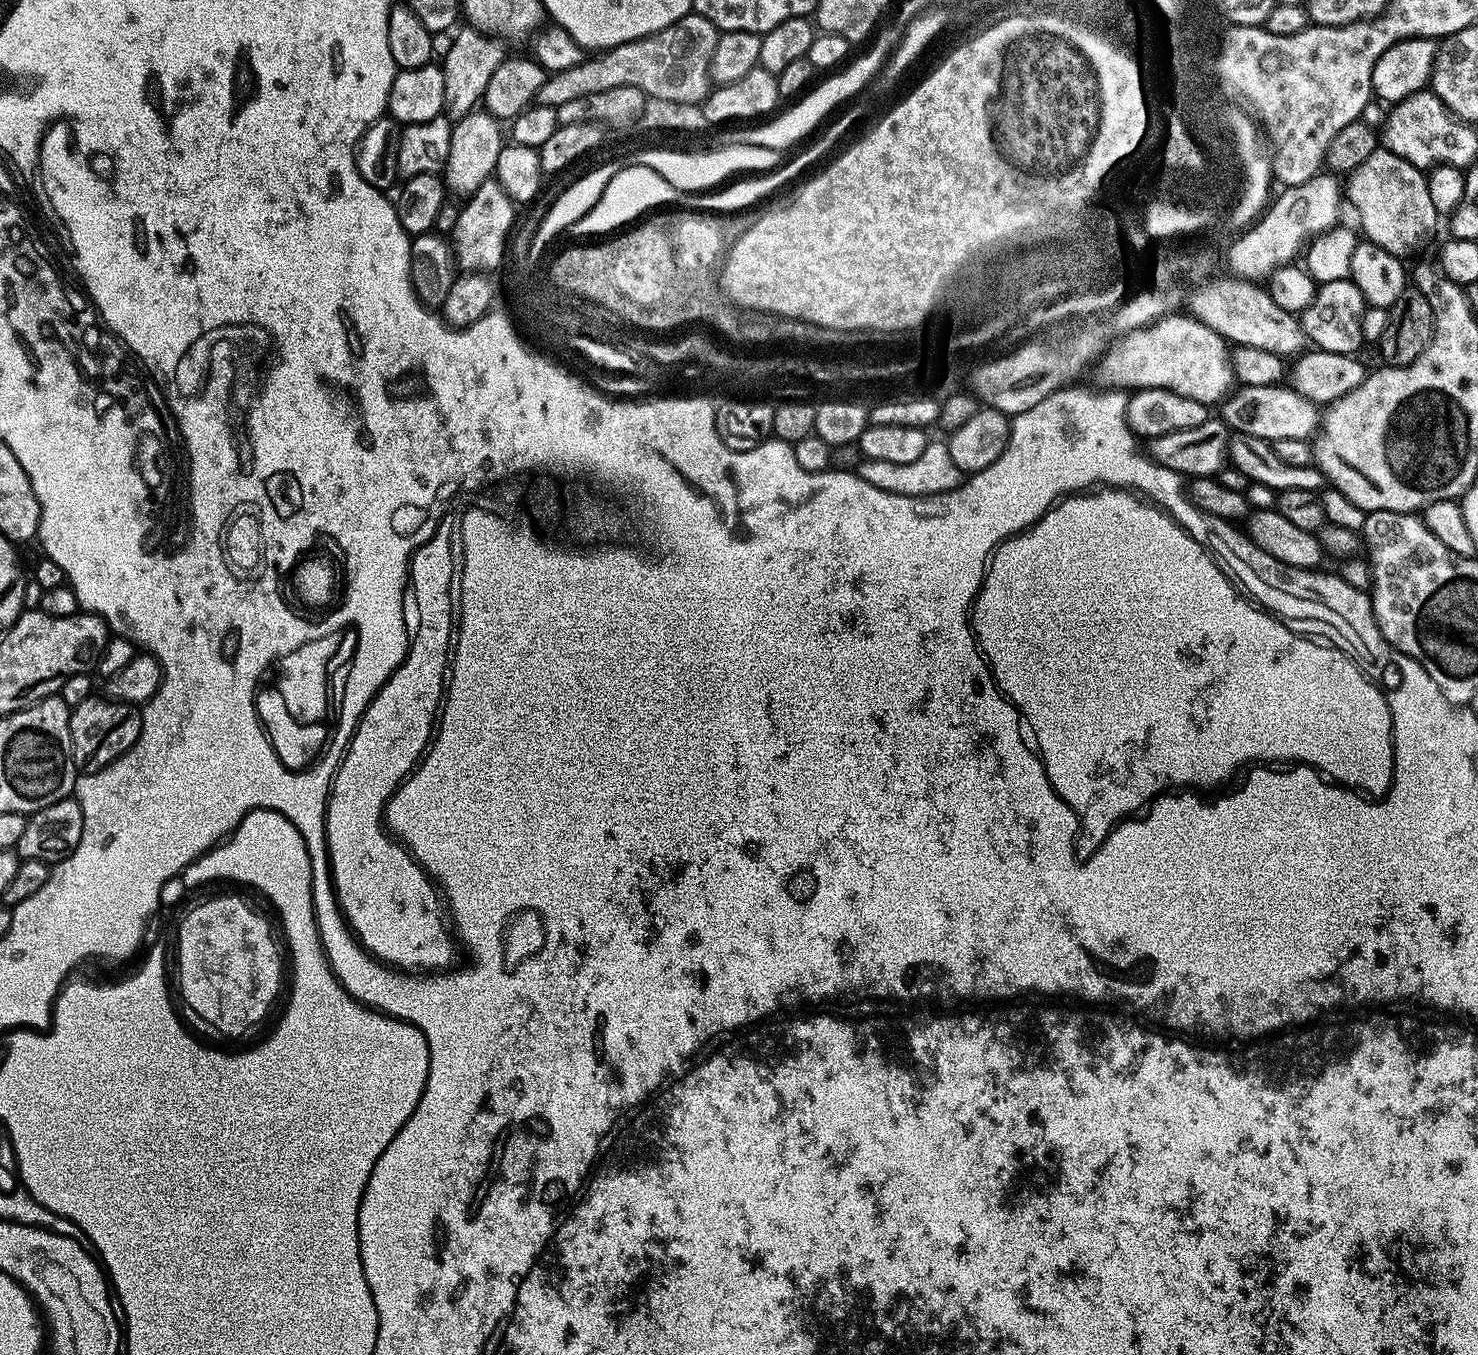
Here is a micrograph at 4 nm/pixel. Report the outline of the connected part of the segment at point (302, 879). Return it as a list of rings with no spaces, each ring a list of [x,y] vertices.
[[[255,812],[242,826],[240,832],[236,833],[236,837],[232,838],[224,848],[220,848],[220,852],[205,852],[196,860],[188,865],[188,880],[200,880],[205,886],[212,886],[212,876],[236,876],[236,884],[239,880],[248,880],[248,884],[260,884],[260,888],[268,888],[268,896],[272,896],[272,900],[276,900],[276,904],[280,904],[280,912],[284,912],[284,924],[288,924],[288,936],[292,936],[292,948],[296,948],[296,956],[300,956],[300,960],[320,960],[318,950],[316,950],[316,936],[318,932],[312,932],[312,908],[308,908],[308,856],[304,856],[304,844],[300,844],[300,836],[296,836],[296,832],[292,832],[292,828],[288,828],[288,824],[284,824],[284,820],[280,820],[280,816],[272,816],[272,812]]]

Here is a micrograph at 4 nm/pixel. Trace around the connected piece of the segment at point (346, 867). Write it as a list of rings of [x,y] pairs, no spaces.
[[[426,543],[413,553],[410,582],[416,586],[416,612],[420,615],[420,625],[417,628],[415,625],[408,655],[377,692],[367,717],[362,718],[359,733],[354,734],[354,742],[350,745],[352,756],[348,756],[348,764],[338,764],[335,769],[338,774],[336,795],[328,811],[328,836],[330,850],[336,859],[336,884],[340,884],[340,900],[344,900],[344,908],[348,908],[352,924],[356,924],[356,932],[364,936],[368,948],[374,950],[376,959],[397,970],[448,970],[453,967],[452,959],[456,956],[454,932],[437,885],[417,860],[408,860],[408,856],[404,856],[401,841],[395,836],[384,840],[380,824],[386,819],[389,798],[415,769],[429,747],[446,696],[450,653],[454,648],[454,621],[460,602],[460,578],[454,568],[457,563],[456,548],[452,548],[452,552],[428,552]]]

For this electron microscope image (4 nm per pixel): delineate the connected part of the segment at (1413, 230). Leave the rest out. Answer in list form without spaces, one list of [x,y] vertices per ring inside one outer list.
[[[1378,148],[1372,152],[1366,166],[1374,172],[1376,179],[1365,188],[1360,208],[1360,222],[1366,234],[1365,239],[1388,253],[1407,257],[1406,254],[1440,218],[1440,213],[1430,198],[1427,177],[1421,169],[1387,148]]]

